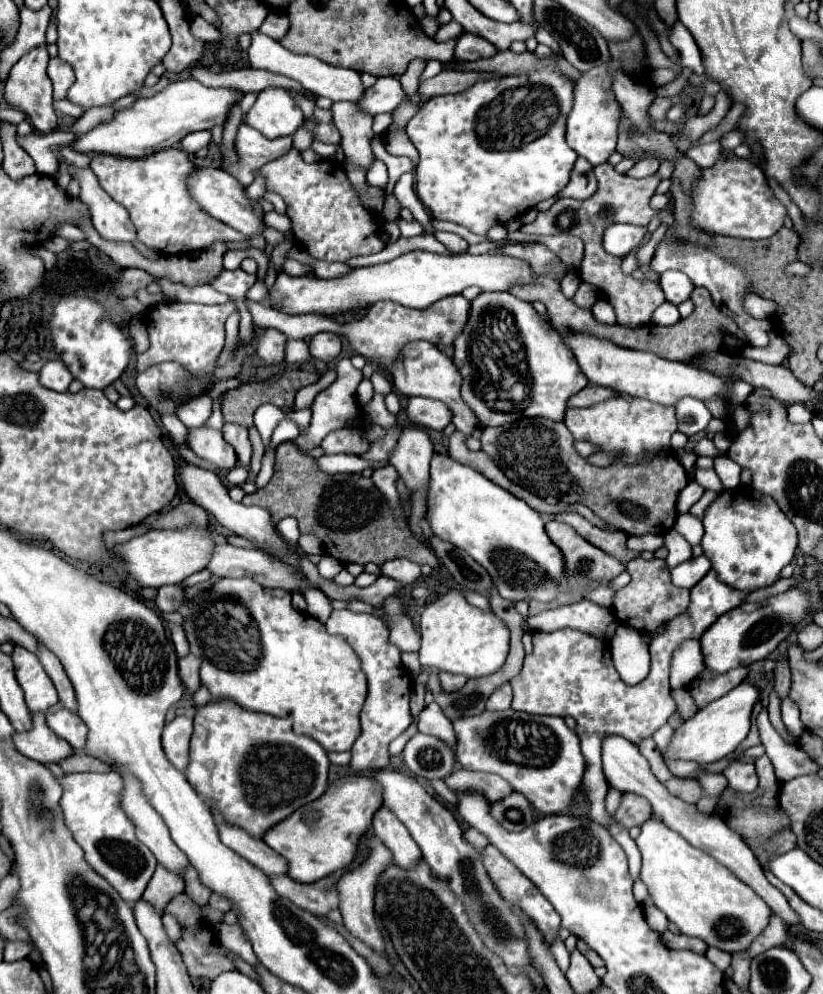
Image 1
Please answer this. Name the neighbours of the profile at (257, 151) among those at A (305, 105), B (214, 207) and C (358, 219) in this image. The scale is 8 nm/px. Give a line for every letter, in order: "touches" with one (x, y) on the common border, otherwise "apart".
A: apart
B: touches (234, 177)
C: touches (270, 161)

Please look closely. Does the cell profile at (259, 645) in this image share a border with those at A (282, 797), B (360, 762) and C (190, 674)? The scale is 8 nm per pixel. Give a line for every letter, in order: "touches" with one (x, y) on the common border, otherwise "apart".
A: touches (278, 717)
B: touches (362, 671)
C: touches (199, 663)

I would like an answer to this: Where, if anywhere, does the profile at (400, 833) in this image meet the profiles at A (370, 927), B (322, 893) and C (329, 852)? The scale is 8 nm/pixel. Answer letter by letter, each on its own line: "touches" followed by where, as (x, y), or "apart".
A: touches (383, 844)
B: apart
C: touches (373, 817)

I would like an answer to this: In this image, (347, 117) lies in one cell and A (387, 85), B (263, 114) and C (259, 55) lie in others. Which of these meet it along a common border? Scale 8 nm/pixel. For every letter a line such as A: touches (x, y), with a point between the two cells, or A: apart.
A: touches (363, 110)
B: apart
C: touches (344, 100)

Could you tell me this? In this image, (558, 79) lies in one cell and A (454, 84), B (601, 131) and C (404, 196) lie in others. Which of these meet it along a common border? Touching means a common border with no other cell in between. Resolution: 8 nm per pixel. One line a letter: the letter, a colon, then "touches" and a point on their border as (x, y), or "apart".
A: touches (458, 91)
B: touches (566, 121)
C: touches (418, 197)

